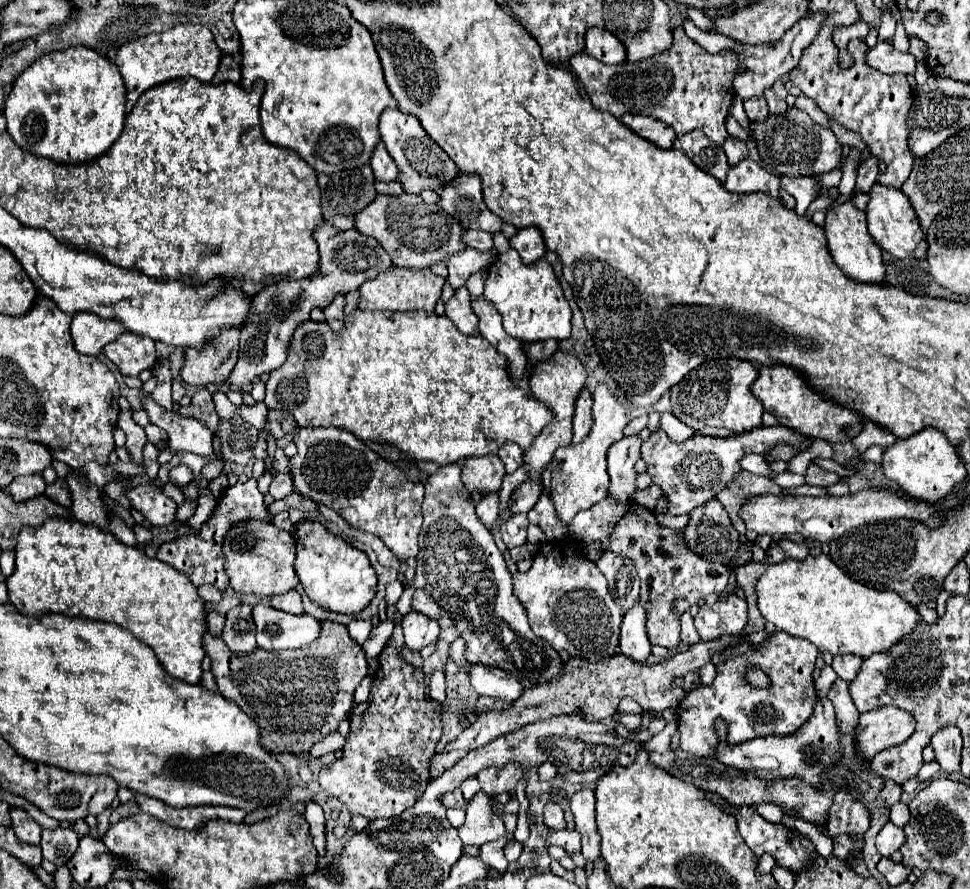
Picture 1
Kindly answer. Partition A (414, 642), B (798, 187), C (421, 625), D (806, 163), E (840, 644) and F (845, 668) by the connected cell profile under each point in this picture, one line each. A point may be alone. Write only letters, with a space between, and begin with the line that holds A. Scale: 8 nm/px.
A C
B
D
E
F

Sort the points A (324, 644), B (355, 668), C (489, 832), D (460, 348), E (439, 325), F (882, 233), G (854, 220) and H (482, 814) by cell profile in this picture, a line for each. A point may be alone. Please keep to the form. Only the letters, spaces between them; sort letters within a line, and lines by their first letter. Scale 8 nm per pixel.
A B
C H
D E
F
G

